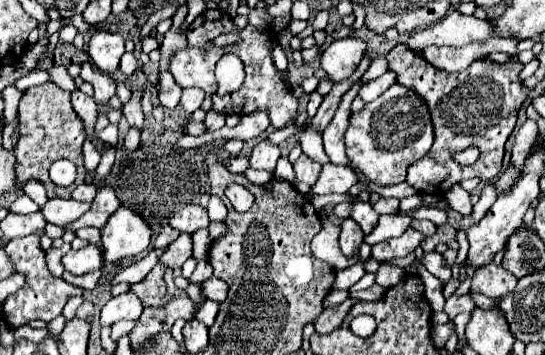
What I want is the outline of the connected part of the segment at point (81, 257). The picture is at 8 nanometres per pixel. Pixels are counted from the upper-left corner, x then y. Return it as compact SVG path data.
M87 245L79 251L69 251L63 259L61 259L65 271L69 271L71 275L85 275L91 273L95 269L103 267L103 257L101 257L101 249L97 245Z

